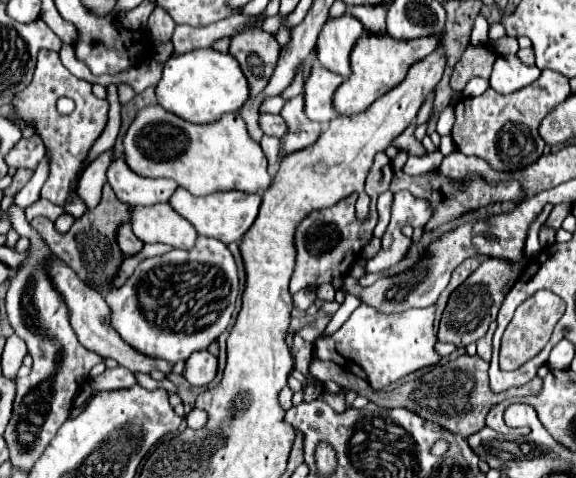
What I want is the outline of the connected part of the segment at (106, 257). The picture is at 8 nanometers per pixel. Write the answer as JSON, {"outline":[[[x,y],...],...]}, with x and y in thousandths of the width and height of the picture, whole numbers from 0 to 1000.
{"outline":[[[184,387],[174,429],[167,437],[156,437],[156,446],[149,446],[142,458],[130,460],[125,479],[115,492],[104,492],[94,479],[94,467],[80,454],[56,462],[59,467],[56,475],[73,496],[73,504],[87,517],[87,525],[97,538],[108,538],[142,579],[142,588],[184,592],[188,584],[194,584],[205,571],[205,563],[212,554],[212,538],[208,538],[212,529],[201,508],[201,479],[212,462],[222,462],[222,458],[226,458],[222,429],[205,421],[205,412],[198,412],[198,400],[191,395],[191,387]]]}

